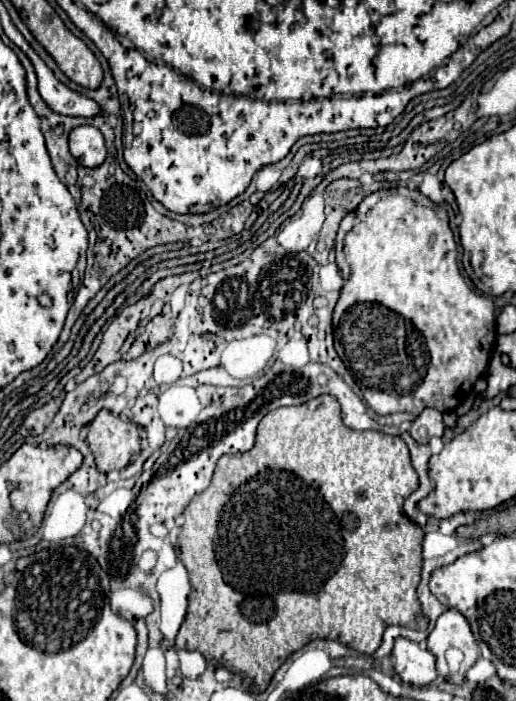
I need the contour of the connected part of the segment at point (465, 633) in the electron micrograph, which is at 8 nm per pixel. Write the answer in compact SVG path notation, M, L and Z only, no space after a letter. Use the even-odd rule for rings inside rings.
M448 608L444 614L440 614L434 630L428 636L428 650L436 656L438 674L442 674L446 680L452 680L456 684L464 680L466 670L480 656L478 644L470 630L470 622L456 608ZM450 648L462 652L462 662L456 670L448 668L448 664L446 664L446 652Z

